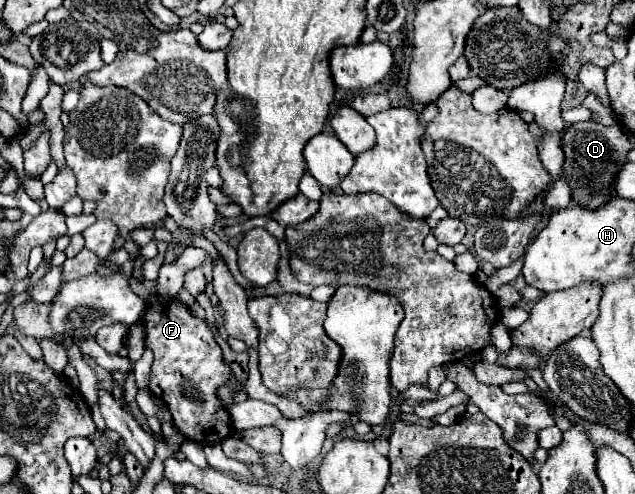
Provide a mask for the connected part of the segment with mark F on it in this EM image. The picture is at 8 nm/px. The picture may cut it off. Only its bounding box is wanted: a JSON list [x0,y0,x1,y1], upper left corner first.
[142,296,232,444]

